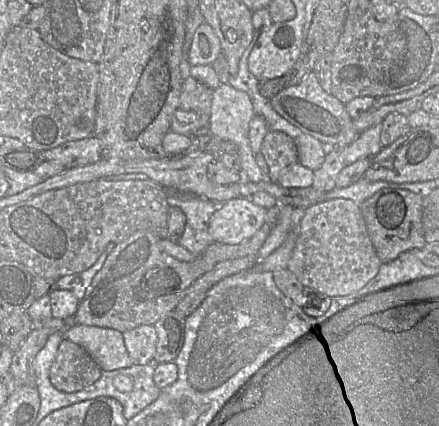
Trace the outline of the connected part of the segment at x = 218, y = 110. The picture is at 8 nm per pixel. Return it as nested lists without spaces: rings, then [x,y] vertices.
[[[222,83],[213,90],[209,122],[210,133],[213,136],[236,144],[237,153],[241,159],[243,178],[251,182],[260,182],[266,179],[267,174],[257,165],[249,143],[249,125],[254,115],[251,99],[246,92],[238,90],[227,83]]]

